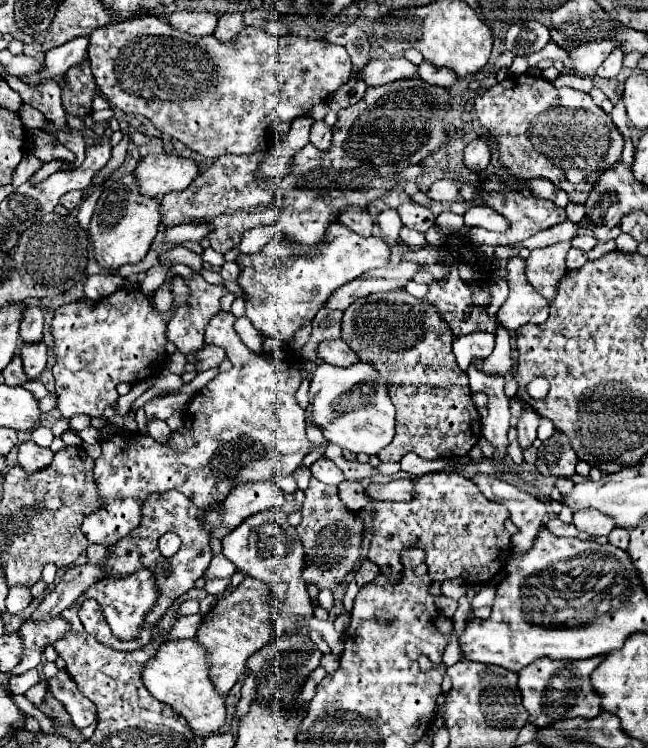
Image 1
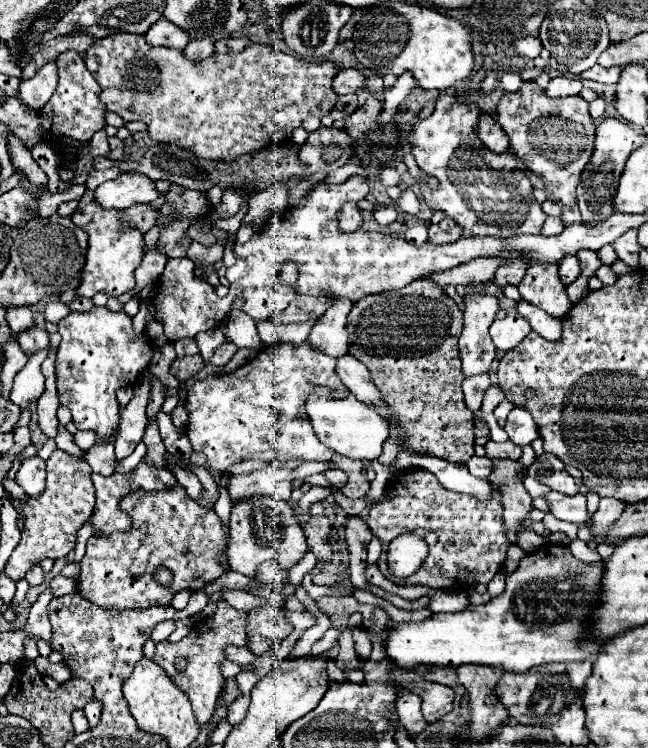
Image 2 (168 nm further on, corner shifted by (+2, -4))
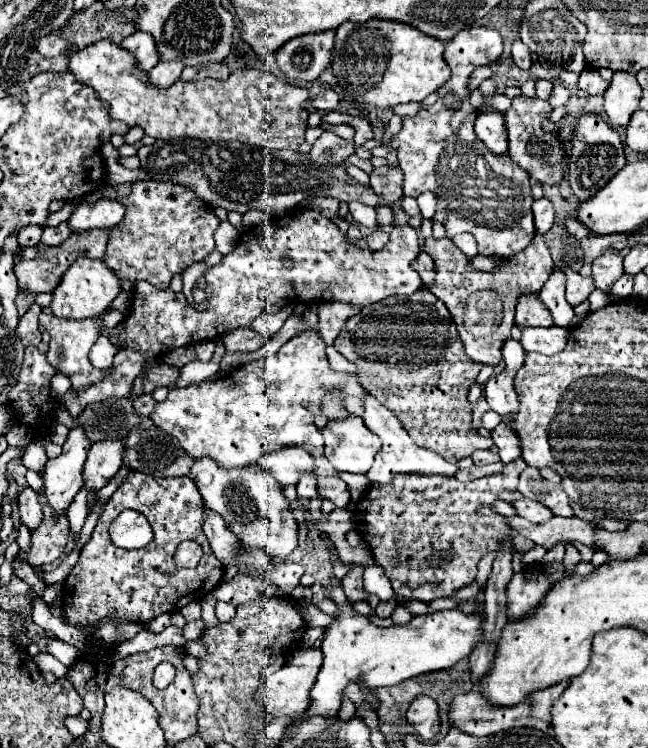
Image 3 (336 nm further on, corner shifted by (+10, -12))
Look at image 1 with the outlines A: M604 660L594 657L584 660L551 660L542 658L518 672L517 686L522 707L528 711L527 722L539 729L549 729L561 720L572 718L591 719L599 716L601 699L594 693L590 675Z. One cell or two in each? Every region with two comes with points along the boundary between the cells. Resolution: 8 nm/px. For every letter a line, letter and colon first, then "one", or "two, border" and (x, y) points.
A: one

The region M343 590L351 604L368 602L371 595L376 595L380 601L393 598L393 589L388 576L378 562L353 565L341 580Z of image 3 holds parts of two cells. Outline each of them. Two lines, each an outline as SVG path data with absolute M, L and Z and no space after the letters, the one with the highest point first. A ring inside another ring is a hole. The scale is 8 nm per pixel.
M372 561L369 564L364 564L363 585L365 592L378 596L380 601L393 598L391 582L378 562Z
M353 565L341 580L343 590L351 604L354 602L368 602L371 594L365 592L363 585L363 566Z

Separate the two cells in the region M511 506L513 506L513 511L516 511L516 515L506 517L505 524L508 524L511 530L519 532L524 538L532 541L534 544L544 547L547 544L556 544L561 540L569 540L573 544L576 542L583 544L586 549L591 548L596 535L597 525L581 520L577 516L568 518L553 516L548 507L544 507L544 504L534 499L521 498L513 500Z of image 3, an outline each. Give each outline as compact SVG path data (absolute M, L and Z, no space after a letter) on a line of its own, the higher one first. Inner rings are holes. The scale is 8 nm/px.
M534 499L513 500L511 506L513 506L513 511L516 511L517 516L525 518L533 524L540 524L553 518L548 507L544 507L544 504Z
M520 516L506 517L505 524L514 532L519 532L524 538L544 547L547 544L556 544L561 540L569 540L570 543L579 542L585 548L591 548L596 535L597 525L581 520L577 516L559 517L540 524L533 524Z

